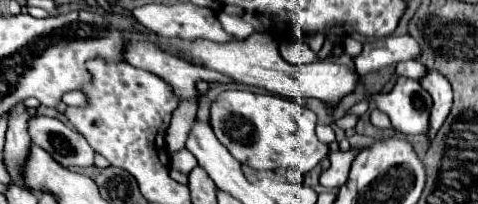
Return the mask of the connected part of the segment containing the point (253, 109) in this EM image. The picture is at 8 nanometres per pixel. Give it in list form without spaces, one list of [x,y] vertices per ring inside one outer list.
[[[240,89],[224,91],[212,103],[210,125],[220,143],[224,143],[240,163],[252,169],[296,169],[306,175],[330,153],[328,145],[320,143],[314,133],[316,113],[288,97]]]

